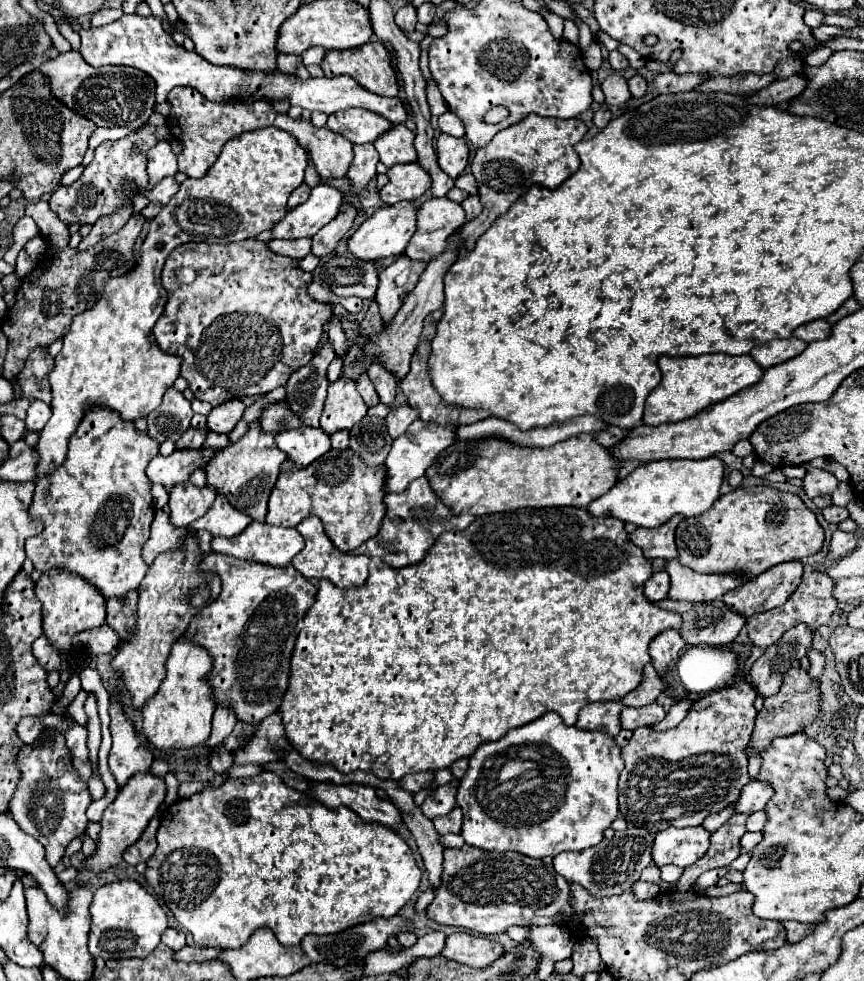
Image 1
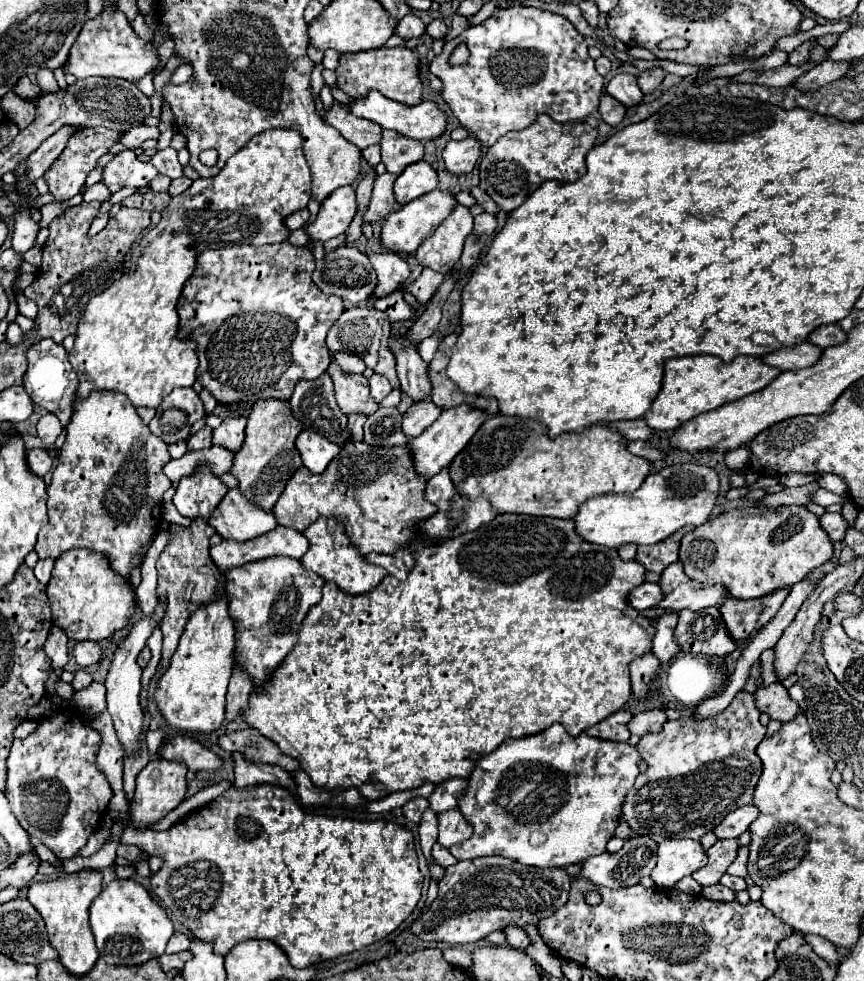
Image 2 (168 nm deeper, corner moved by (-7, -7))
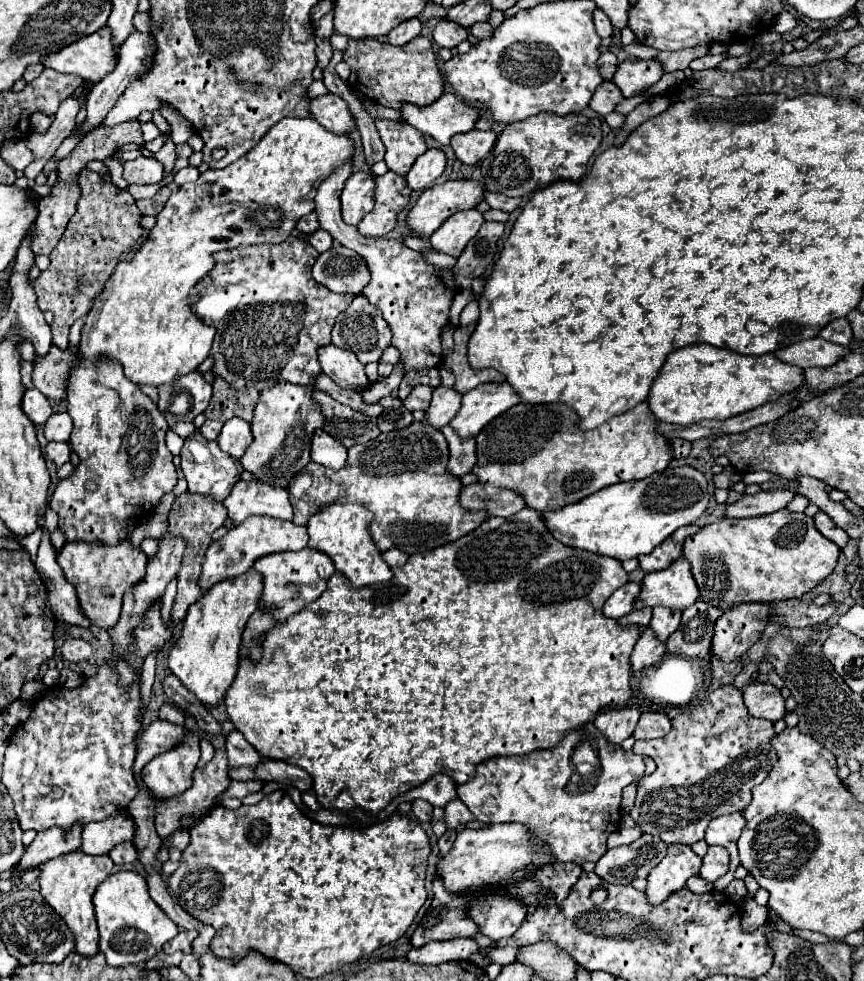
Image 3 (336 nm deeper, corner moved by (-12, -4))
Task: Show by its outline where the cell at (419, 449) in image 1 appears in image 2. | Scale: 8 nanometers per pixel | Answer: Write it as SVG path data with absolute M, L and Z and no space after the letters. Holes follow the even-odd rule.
M458 406L458 408L452 408L452 410L442 410L440 418L432 426L428 426L420 436L416 436L408 442L408 450L410 450L416 474L422 476L422 478L436 476L470 442L470 438L476 434L476 430L482 426L482 422L486 418L488 416L484 412L474 410L470 406Z

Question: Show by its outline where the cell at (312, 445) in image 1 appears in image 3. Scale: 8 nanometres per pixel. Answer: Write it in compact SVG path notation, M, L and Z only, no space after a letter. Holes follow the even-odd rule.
M317 429L313 435L311 459L323 467L341 469L347 461L347 449L337 439L327 435L323 429Z

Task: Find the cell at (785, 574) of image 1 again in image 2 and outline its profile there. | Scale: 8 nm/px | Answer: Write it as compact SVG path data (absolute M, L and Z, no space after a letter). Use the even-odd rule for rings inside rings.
M780 588L780 590L774 590L772 594L766 594L756 600L728 598L720 606L720 612L722 612L722 618L726 622L730 636L734 640L742 642L744 638L748 638L752 634L752 630L764 628L780 610L784 598L788 596L788 590L790 588Z

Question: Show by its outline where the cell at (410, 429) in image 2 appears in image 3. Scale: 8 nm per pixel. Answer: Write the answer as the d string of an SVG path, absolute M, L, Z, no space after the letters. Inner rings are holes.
M443 385L435 387L433 401L431 401L431 407L427 411L425 421L437 429L447 425L453 419L453 415L457 415L457 411L461 407L461 399L463 399L463 395L455 389L449 389Z

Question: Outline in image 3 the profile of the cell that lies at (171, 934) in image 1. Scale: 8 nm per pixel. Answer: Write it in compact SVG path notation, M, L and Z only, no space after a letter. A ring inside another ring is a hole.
M181 931L179 935L175 935L169 945L173 951L183 951L183 953L191 953L193 949L193 939L197 937L197 931Z

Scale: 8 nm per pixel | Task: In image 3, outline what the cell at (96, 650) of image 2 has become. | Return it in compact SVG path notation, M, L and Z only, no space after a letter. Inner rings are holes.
M71 637L65 639L59 649L61 649L61 657L65 661L73 661L73 663L89 659L91 653L93 653L93 649L91 649L91 645L87 641L83 641L83 639L71 639Z

